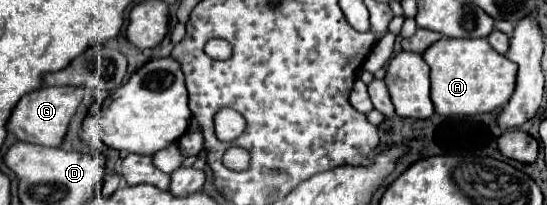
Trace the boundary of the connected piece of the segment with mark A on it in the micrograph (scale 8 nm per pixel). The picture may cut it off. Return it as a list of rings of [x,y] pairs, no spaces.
[[[441,37],[423,53],[423,57],[431,67],[431,97],[439,115],[491,113],[507,103],[513,93],[517,65],[497,53],[487,39]]]

